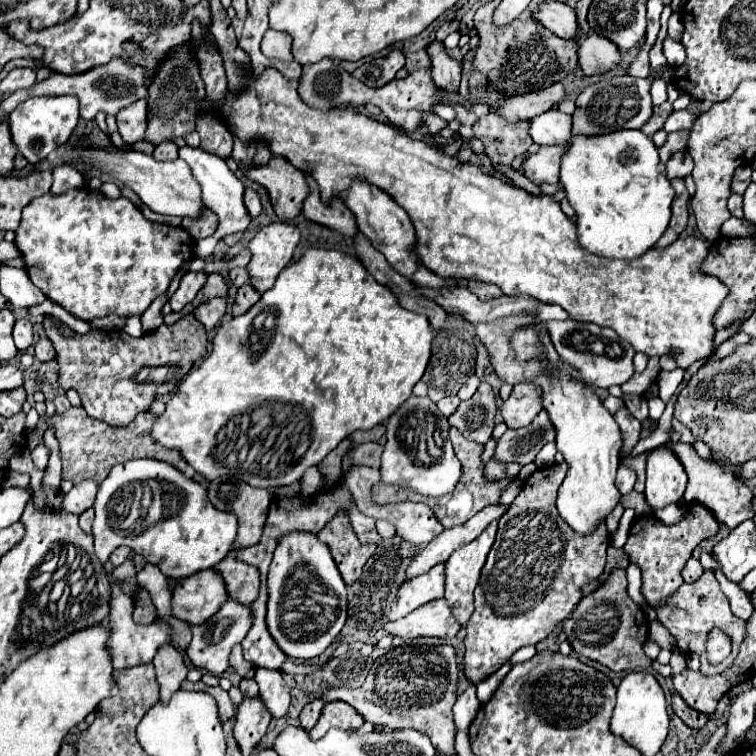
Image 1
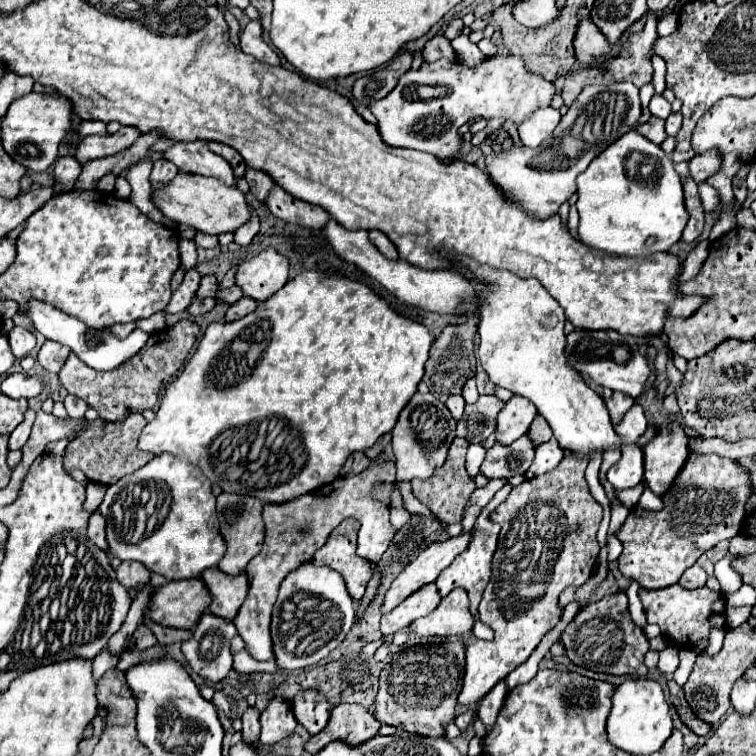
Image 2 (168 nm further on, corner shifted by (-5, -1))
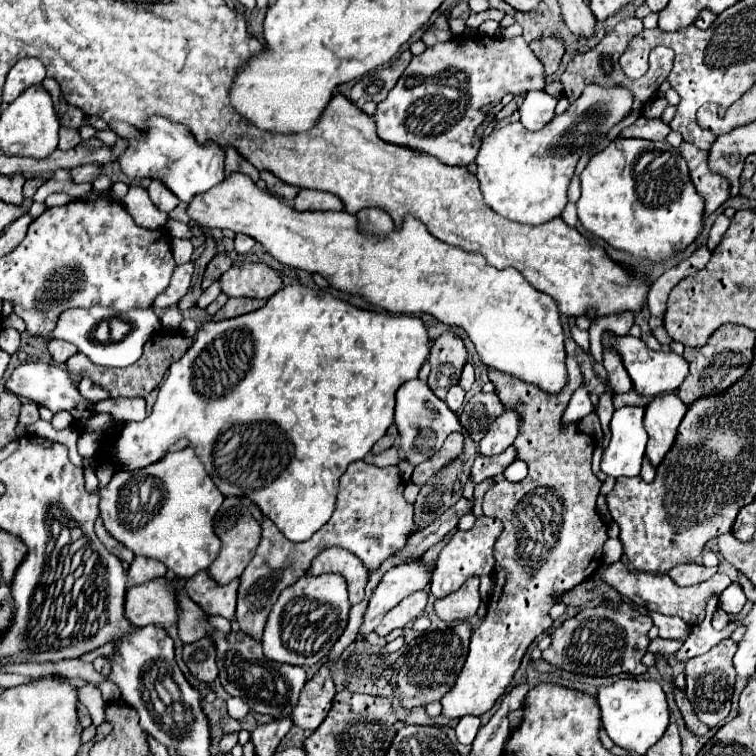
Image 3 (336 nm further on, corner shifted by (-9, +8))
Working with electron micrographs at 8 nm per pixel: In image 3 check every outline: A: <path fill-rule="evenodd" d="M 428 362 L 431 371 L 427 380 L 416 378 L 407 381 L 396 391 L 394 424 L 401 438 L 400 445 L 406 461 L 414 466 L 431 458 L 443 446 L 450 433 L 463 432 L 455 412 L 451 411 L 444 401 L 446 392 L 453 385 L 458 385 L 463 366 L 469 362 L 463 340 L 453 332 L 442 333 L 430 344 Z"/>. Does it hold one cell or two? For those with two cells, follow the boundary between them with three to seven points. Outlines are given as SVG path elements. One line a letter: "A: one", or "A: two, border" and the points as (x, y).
A: two, border (427, 380), (427, 386), (443, 400)

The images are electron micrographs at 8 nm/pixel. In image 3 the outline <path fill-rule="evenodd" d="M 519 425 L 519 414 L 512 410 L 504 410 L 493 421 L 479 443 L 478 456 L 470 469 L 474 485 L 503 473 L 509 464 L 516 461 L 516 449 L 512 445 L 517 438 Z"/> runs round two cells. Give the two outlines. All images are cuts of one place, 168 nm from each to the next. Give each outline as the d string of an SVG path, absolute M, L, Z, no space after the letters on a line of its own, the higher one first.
M504 410L504 413L490 425L485 437L481 439L478 455L494 456L504 453L517 438L519 425L519 414L512 410Z
M513 446L508 447L504 453L494 456L478 455L470 469L471 481L474 485L493 478L494 475L499 475L505 471L509 464L516 461L516 449Z

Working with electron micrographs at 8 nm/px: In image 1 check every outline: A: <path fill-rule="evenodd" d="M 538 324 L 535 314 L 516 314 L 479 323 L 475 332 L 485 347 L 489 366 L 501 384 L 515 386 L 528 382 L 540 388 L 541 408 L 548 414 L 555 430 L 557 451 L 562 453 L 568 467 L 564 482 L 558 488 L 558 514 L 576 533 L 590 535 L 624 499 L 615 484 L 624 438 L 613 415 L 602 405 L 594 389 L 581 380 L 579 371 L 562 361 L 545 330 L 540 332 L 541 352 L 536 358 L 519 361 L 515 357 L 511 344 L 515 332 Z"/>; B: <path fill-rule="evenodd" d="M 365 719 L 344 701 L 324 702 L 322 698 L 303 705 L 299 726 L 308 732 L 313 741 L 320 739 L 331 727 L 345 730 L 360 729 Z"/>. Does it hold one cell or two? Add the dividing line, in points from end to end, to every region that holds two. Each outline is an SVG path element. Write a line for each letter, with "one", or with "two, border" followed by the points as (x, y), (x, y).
A: one
B: two, border (325, 702), (318, 719), (309, 732)

